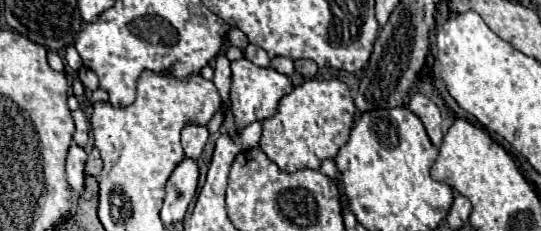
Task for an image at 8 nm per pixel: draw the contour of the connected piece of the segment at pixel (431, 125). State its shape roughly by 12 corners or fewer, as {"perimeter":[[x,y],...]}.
{"perimeter":[[414,94],[408,108],[426,126],[432,144],[440,148],[442,118],[438,106],[424,94]]}

